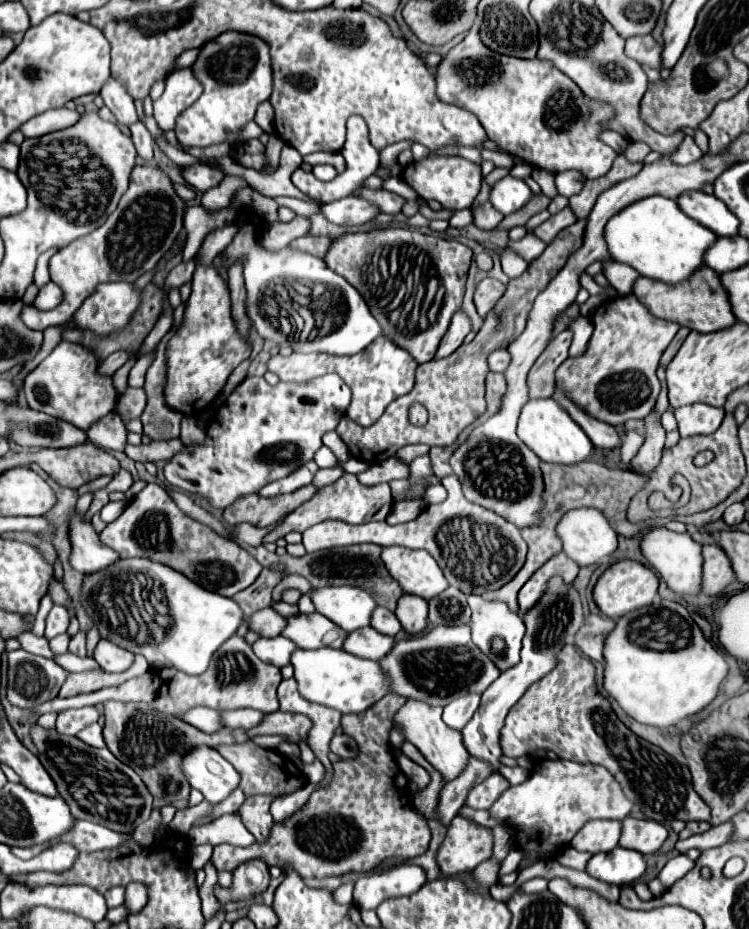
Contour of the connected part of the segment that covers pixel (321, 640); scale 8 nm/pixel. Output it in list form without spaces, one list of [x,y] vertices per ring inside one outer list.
[[[299,614],[289,618],[283,636],[291,638],[299,648],[315,650],[323,646],[343,648],[347,632],[343,628],[337,628],[337,624],[321,614]]]

